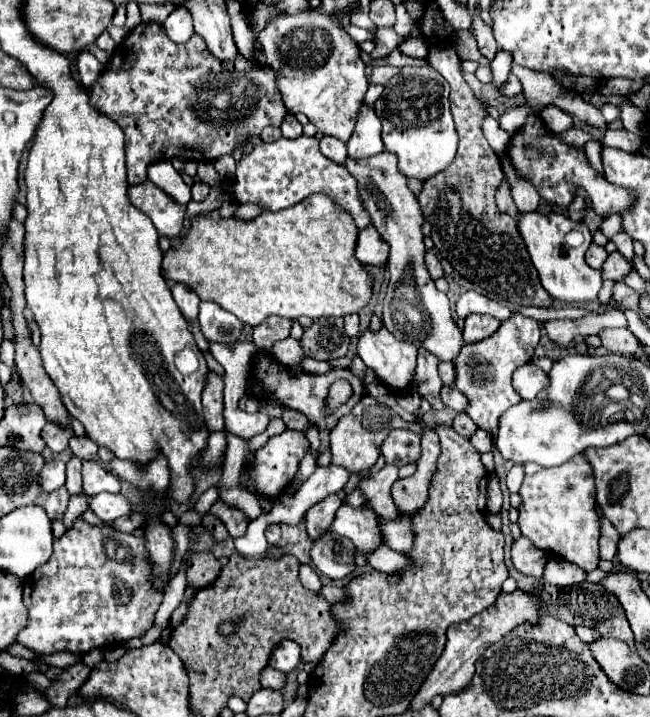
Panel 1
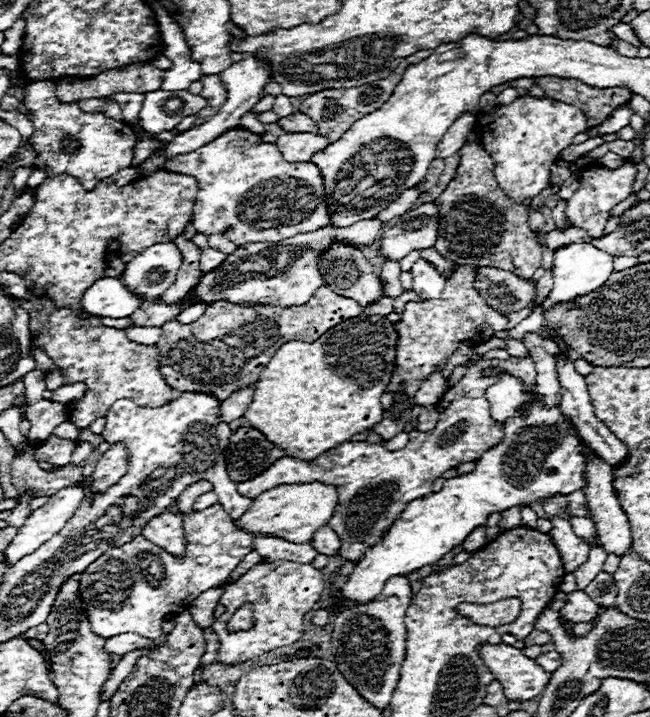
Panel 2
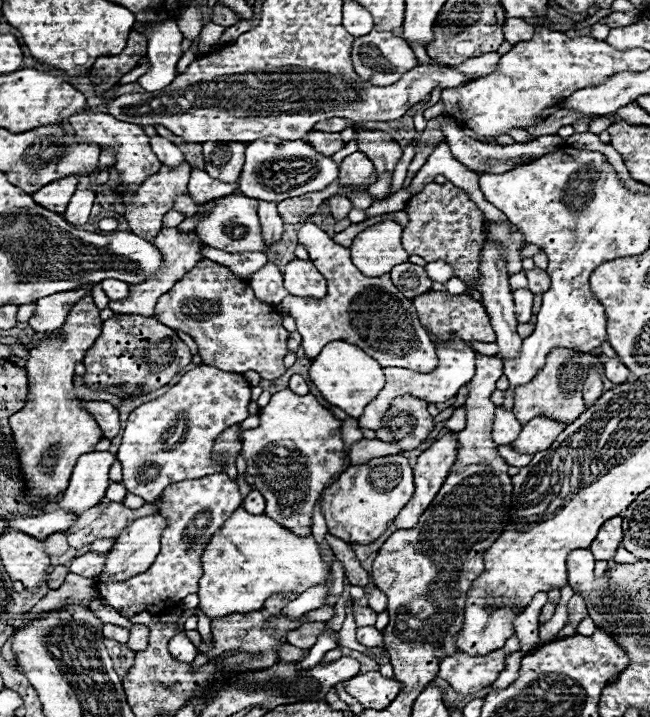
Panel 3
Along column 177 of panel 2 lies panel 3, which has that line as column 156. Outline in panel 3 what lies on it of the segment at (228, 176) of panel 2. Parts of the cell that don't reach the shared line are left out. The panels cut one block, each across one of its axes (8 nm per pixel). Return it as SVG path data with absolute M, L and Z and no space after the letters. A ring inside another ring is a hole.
M90 110L72 114L68 118L68 122L74 128L74 134L76 134L78 140L92 140L92 142L100 144L100 148L110 148L116 154L116 160L118 160L116 170L120 174L120 184L124 184L128 188L138 188L148 176L156 174L160 170L160 166L162 166L158 162L156 154L152 152L148 136L144 134L142 126L120 122L120 120L116 120L116 118L108 116L108 114L90 112Z

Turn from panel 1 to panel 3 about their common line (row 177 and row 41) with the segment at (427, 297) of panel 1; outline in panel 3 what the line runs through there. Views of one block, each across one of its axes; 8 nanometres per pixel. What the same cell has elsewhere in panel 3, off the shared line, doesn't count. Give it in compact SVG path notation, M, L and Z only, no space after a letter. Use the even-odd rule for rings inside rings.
M376 30L354 40L350 58L352 58L354 72L362 80L368 80L370 84L376 84L376 86L394 84L396 80L400 80L400 76L404 72L408 72L408 68L414 68L418 64L412 48L408 44L404 44L404 40L400 36L394 36L392 32L376 32Z

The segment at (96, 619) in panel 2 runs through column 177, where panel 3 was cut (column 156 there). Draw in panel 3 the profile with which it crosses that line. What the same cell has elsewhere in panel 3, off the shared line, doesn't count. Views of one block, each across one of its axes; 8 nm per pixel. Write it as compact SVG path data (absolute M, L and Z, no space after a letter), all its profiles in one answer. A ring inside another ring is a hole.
M210 474L204 478L172 484L166 488L161 500L164 500L164 504L160 507L159 514L170 520L170 526L162 534L161 550L156 556L156 562L144 574L132 576L130 580L98 584L98 592L104 604L118 610L118 614L124 618L132 618L144 610L162 614L188 594L196 594L198 580L202 576L202 552L210 538L226 524L226 520L242 502L238 484L226 474ZM160 602L166 606L154 606Z

